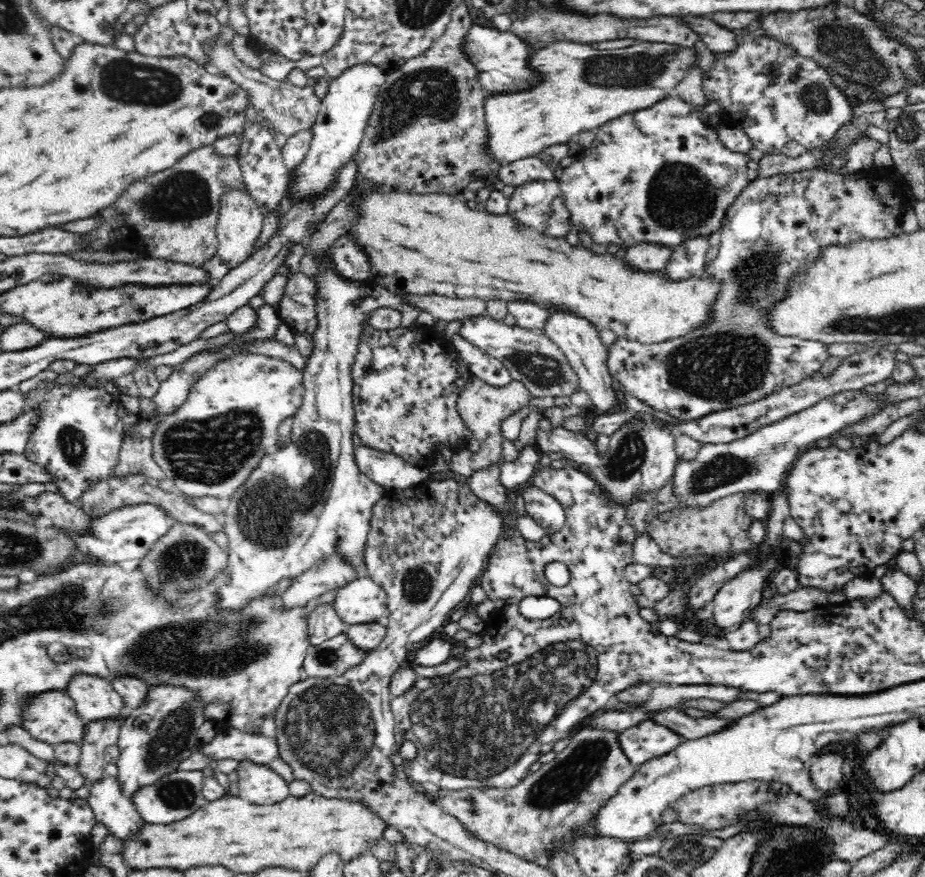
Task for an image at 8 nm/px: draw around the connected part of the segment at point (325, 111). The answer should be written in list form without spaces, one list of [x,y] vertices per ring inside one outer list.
[[[359,64],[345,70],[338,78],[331,79],[326,96],[321,100],[320,111],[311,129],[313,139],[305,159],[297,166],[297,179],[291,184],[289,192],[293,194],[293,200],[304,200],[310,194],[320,194],[326,192],[338,174],[338,170],[359,151],[359,146],[363,138],[369,117],[372,115],[374,103],[378,96],[378,88],[382,86],[388,74],[381,68],[369,64]]]

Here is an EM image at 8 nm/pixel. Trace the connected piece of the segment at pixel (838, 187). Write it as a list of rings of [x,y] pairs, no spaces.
[[[873,166],[868,171],[858,171],[857,173],[840,175],[830,173],[829,171],[822,170],[801,170],[800,172],[793,172],[785,175],[776,175],[769,177],[755,177],[752,178],[750,184],[744,188],[744,190],[737,196],[737,199],[728,207],[725,212],[725,218],[721,220],[722,226],[720,230],[721,238],[719,244],[719,251],[716,258],[711,261],[712,264],[707,263],[706,274],[710,276],[716,276],[720,278],[722,282],[722,290],[718,294],[718,300],[714,304],[714,318],[712,322],[702,328],[702,330],[694,330],[690,334],[686,334],[684,338],[678,338],[678,340],[668,340],[662,342],[662,344],[639,344],[638,342],[629,341],[626,339],[616,339],[616,342],[612,344],[608,352],[608,369],[614,376],[615,380],[621,383],[621,387],[624,387],[627,395],[634,397],[648,406],[662,412],[667,412],[677,420],[696,420],[703,416],[726,410],[729,408],[736,408],[737,406],[744,406],[748,403],[758,402],[767,398],[772,394],[776,394],[784,388],[794,386],[806,380],[806,378],[812,376],[814,373],[818,373],[822,364],[829,358],[827,352],[827,346],[820,342],[813,342],[809,340],[802,340],[798,338],[783,338],[778,334],[774,334],[771,328],[766,326],[766,308],[778,300],[782,300],[782,296],[786,296],[786,286],[788,286],[788,280],[794,272],[802,272],[802,268],[806,268],[808,262],[816,260],[822,252],[822,248],[830,246],[830,244],[839,244],[844,246],[848,242],[854,242],[858,238],[866,238],[870,240],[888,238],[888,236],[894,235],[892,228],[896,225],[896,222],[904,214],[906,210],[906,192],[908,192],[909,185],[904,181],[893,180],[890,178],[891,173],[896,170],[886,170]]]

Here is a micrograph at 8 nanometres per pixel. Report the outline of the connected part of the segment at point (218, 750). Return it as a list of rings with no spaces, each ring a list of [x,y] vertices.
[[[228,729],[216,734],[212,742],[201,745],[196,750],[214,758],[224,760],[233,758],[237,761],[250,760],[256,764],[269,765],[275,758],[280,757],[277,738],[266,735],[248,734]]]

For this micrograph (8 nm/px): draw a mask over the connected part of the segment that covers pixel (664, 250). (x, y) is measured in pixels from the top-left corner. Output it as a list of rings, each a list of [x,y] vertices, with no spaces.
[[[642,240],[626,249],[625,260],[638,270],[665,270],[672,256],[671,252],[670,246]]]

